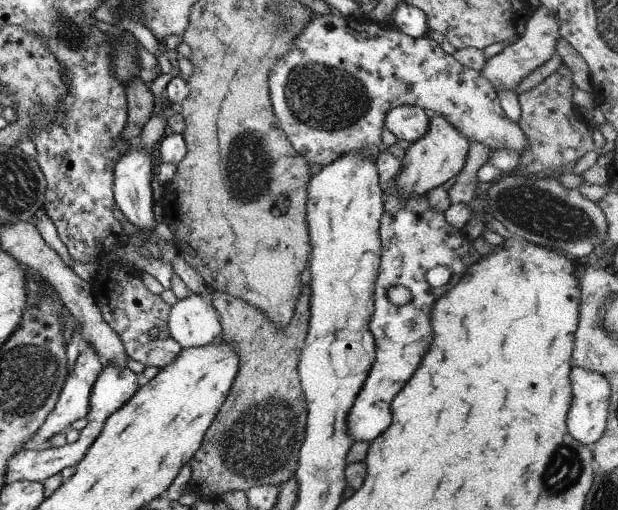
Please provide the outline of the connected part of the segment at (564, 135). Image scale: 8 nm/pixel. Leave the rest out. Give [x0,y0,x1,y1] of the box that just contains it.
[516,64,598,176]

